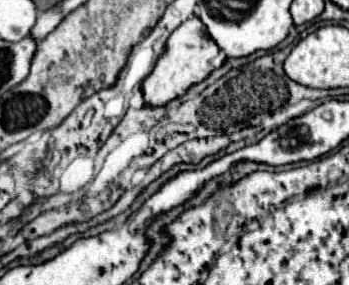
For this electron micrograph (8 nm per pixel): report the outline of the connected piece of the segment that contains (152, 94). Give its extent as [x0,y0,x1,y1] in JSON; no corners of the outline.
[142,16,220,106]

